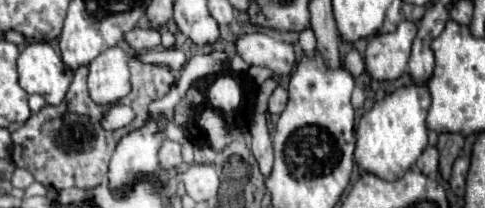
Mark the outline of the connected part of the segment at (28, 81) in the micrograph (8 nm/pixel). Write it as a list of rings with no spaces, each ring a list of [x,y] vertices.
[[[48,42],[28,44],[18,58],[20,86],[28,94],[40,94],[48,104],[58,106],[70,86],[70,72],[62,66],[60,54]]]

